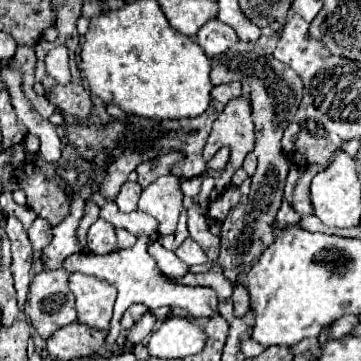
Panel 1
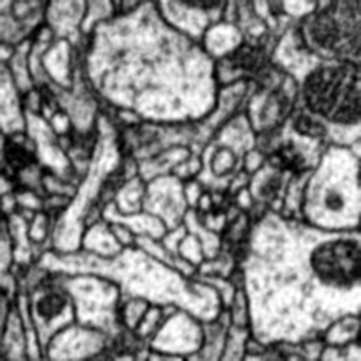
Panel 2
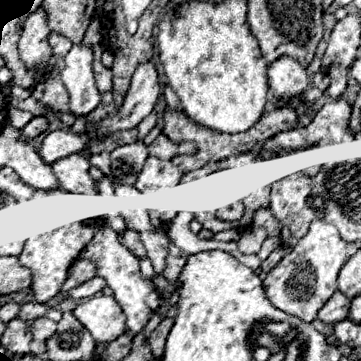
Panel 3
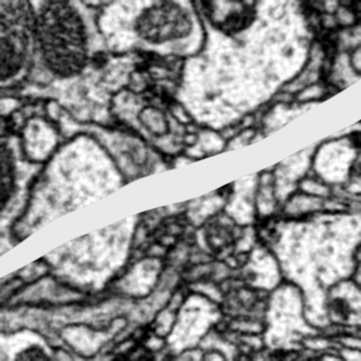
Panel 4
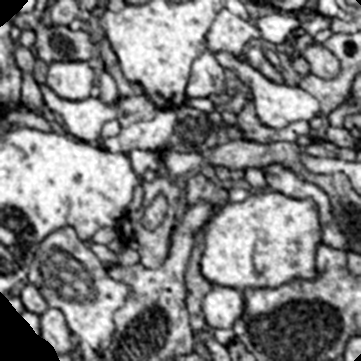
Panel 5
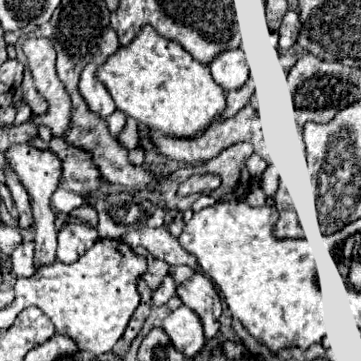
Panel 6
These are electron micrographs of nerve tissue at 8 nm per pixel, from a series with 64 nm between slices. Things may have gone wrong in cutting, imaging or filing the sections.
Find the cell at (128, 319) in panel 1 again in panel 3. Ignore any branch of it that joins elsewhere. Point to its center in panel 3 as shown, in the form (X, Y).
(82, 271)

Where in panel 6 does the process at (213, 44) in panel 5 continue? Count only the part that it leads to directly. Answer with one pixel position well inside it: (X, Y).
(23, 263)

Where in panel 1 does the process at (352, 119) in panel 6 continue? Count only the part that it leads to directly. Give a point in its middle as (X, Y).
(337, 195)

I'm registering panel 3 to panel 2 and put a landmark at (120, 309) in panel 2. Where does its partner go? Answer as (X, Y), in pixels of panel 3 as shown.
(64, 266)

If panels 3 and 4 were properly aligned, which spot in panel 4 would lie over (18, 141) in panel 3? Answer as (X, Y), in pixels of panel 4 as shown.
(277, 329)

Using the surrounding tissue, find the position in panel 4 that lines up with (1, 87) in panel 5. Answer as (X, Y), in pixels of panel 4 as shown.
(350, 67)

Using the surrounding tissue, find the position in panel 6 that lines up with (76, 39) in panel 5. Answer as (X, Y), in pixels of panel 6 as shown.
(145, 358)

